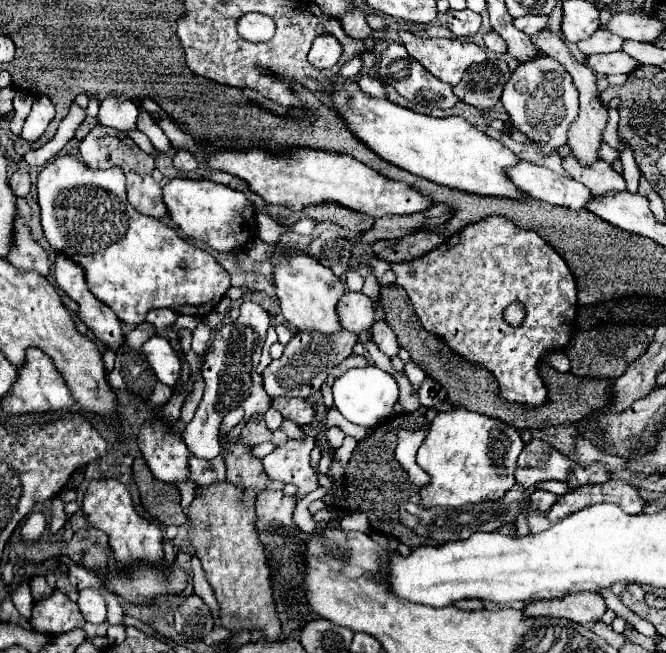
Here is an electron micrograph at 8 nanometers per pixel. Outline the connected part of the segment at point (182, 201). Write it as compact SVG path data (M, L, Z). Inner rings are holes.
M173 178L163 186L163 200L169 208L171 220L181 228L187 238L199 240L217 252L231 254L237 264L243 262L243 250L255 238L255 206L243 192L211 180Z

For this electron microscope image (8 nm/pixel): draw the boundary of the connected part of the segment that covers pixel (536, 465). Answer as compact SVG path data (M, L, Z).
M531 440L525 444L523 452L517 458L515 480L523 486L533 486L543 480L563 480L569 472L569 458L555 450L551 444L541 440Z

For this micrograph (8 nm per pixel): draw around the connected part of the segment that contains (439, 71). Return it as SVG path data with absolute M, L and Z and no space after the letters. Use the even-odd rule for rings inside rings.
M411 32L400 34L407 52L423 64L435 78L441 82L447 82L455 86L463 72L477 62L483 62L487 58L485 50L473 44L471 40L449 40L449 38L433 38L425 40Z

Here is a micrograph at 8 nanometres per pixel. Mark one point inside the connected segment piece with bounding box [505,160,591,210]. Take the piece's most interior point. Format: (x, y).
(536, 181)

